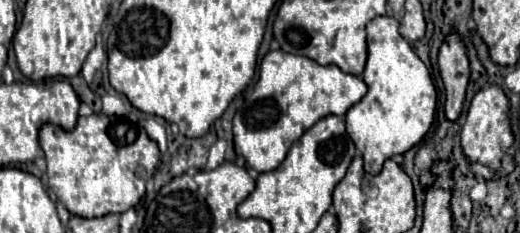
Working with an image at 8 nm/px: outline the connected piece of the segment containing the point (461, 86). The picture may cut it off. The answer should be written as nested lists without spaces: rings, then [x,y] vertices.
[[[451,33],[439,51],[439,71],[445,83],[445,117],[455,121],[461,115],[461,107],[465,101],[465,89],[469,83],[469,59],[465,55],[465,47],[461,39]]]

